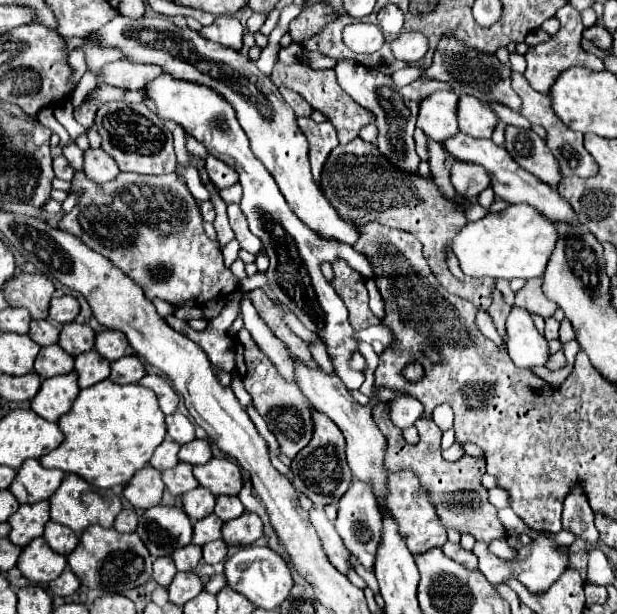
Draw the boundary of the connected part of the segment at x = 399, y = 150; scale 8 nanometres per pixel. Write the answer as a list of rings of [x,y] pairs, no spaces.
[[[338,60],[336,62],[336,78],[338,84],[354,98],[354,102],[358,102],[360,106],[372,110],[376,114],[376,126],[380,130],[378,134],[378,150],[382,154],[388,156],[388,160],[394,166],[400,166],[400,170],[406,172],[416,172],[418,170],[418,154],[414,150],[414,128],[416,128],[416,114],[420,110],[420,102],[424,98],[428,98],[428,94],[434,94],[436,90],[444,90],[448,88],[446,82],[440,80],[432,80],[432,78],[422,78],[416,80],[408,86],[396,86],[392,82],[390,74],[384,74],[382,70],[376,68],[368,68],[360,62],[352,62],[352,60]]]

